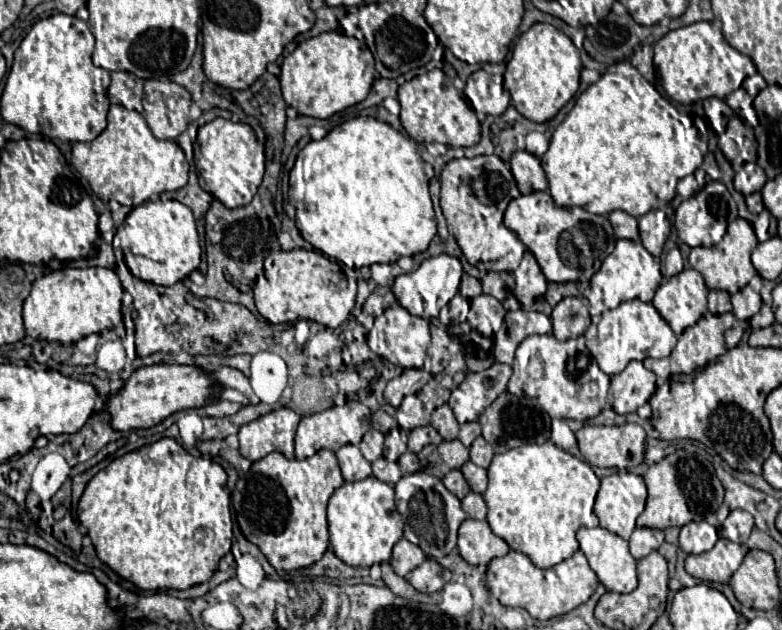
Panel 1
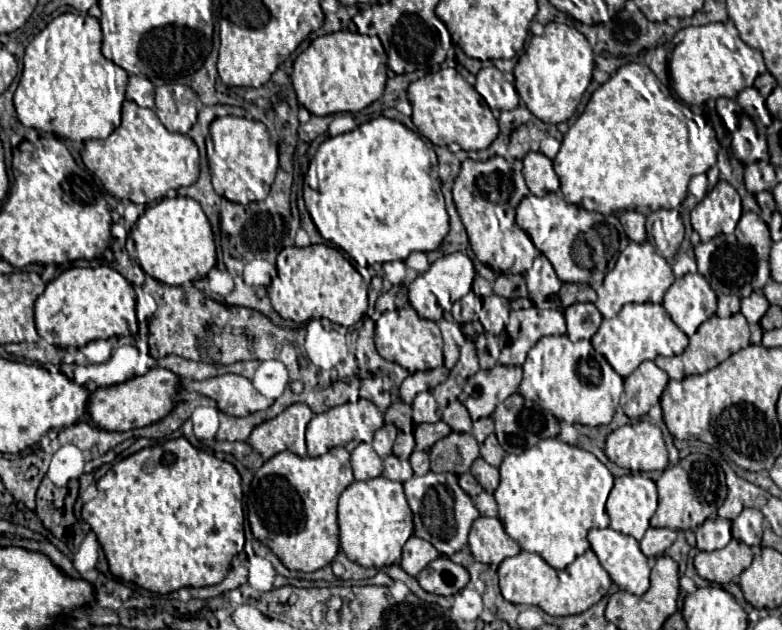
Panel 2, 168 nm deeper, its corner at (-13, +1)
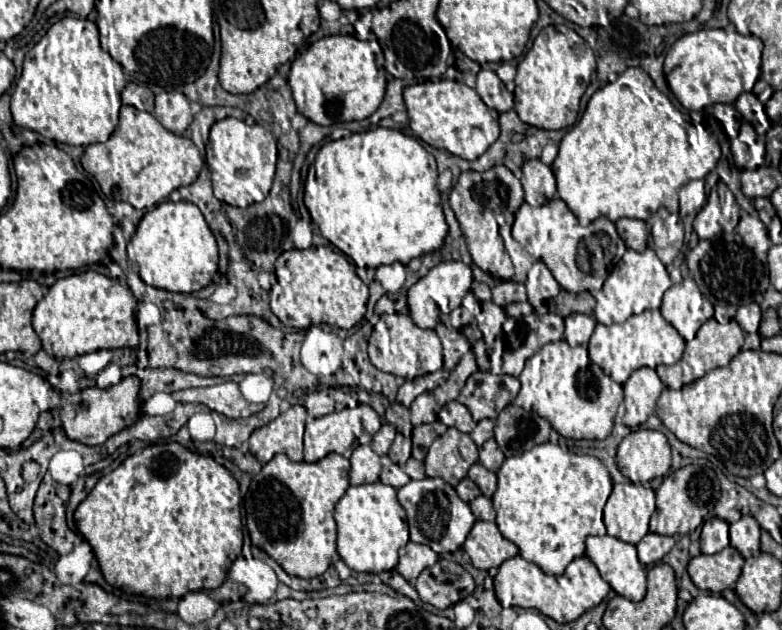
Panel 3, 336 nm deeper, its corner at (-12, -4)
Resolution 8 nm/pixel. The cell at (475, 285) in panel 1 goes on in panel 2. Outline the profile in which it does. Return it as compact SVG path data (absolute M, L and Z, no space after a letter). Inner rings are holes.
M476 275L476 277L474 277L472 291L474 291L478 297L488 297L488 295L492 295L492 283L486 281L486 279L482 279L480 275Z

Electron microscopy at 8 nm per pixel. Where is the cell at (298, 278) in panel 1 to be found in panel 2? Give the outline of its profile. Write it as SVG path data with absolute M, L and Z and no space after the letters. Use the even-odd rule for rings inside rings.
M328 245L286 247L277 256L276 268L279 279L272 279L268 295L280 317L296 323L326 317L344 327L352 327L364 317L368 309L368 285L338 249Z

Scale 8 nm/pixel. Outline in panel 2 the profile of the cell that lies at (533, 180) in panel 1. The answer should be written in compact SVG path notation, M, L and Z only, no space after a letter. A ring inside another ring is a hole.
M530 151L524 157L522 175L526 179L526 185L528 185L530 193L534 193L534 195L546 195L550 191L560 189L560 181L558 181L558 175L554 173L552 161L538 151L536 153Z

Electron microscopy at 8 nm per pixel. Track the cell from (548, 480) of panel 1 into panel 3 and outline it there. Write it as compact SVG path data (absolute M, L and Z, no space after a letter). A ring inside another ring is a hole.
M537 444L535 448L505 458L497 472L493 506L501 534L517 544L519 554L537 564L545 574L561 576L571 560L585 554L585 538L605 534L603 506L613 482L601 460L563 450L559 444Z

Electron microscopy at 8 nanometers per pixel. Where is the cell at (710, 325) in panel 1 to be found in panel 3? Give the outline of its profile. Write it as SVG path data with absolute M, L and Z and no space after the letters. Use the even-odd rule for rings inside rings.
M711 318L711 320L707 320L707 324L703 324L703 328L699 328L695 340L687 342L687 346L685 346L683 352L683 358L673 364L673 366L661 364L655 370L657 370L661 382L667 388L679 390L681 386L689 384L693 380L697 380L697 378L701 378L705 372L709 372L713 368L719 368L719 366L727 366L733 360L733 356L741 350L743 340L745 340L745 332L741 330L741 326L737 324L736 320L731 319L729 324L723 326L715 318Z

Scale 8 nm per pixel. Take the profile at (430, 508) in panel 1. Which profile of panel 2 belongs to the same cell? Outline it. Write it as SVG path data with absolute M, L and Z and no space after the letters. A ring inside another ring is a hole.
M432 473L418 477L414 475L404 483L406 499L414 513L414 535L430 541L442 555L454 555L468 545L468 533L472 521L480 517L472 499L460 489L458 477L454 473Z

